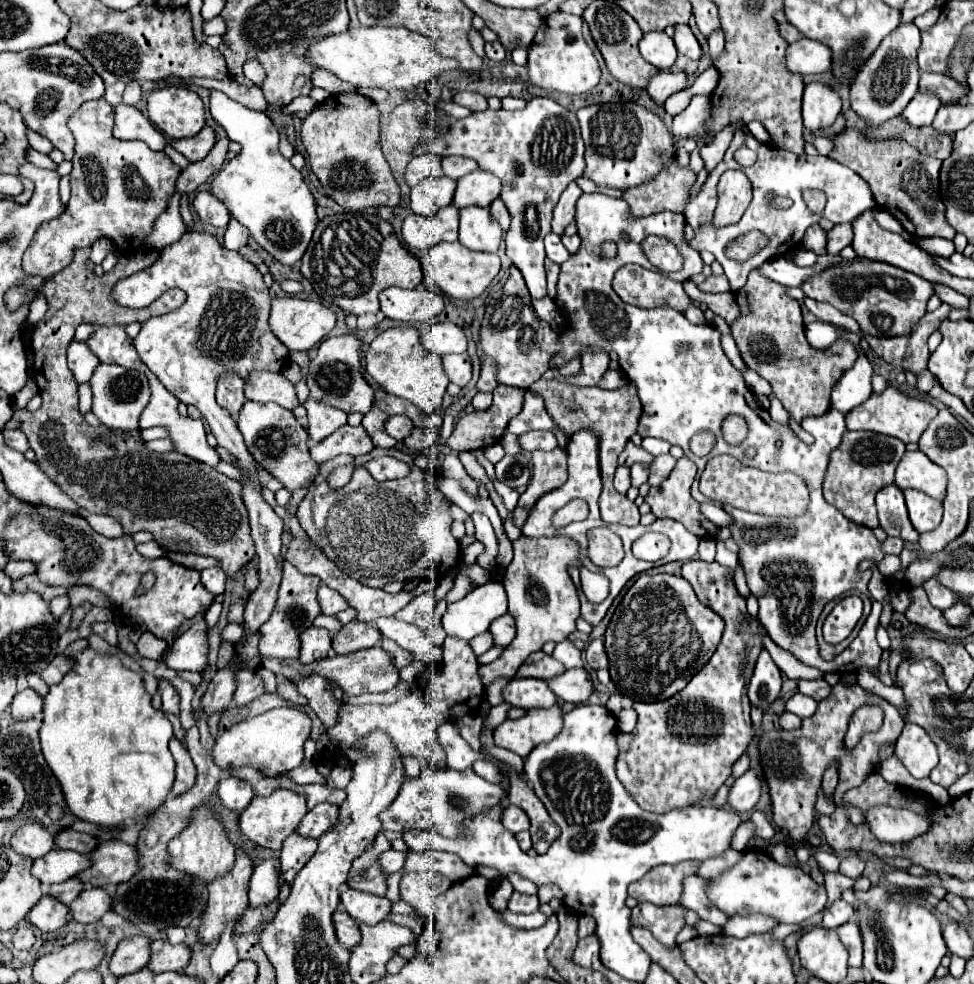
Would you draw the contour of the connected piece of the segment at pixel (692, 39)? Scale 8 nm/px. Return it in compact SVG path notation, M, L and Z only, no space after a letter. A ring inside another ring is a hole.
M678 24L676 26L676 34L674 34L674 44L678 48L680 54L692 58L692 60L700 60L702 58L702 48L696 40L696 36L692 34L688 24Z

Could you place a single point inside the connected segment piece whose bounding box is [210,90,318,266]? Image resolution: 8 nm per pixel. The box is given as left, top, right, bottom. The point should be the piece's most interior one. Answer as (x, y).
(261, 189)

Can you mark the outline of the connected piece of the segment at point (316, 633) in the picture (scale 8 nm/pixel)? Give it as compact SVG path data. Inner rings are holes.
M306 628L300 634L300 662L310 664L328 656L330 650L330 632L326 628Z

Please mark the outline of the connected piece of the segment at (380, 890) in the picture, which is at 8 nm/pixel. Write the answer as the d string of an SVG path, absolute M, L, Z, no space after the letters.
M378 834L376 840L372 842L372 846L360 858L354 860L350 874L348 874L348 886L362 890L362 892L372 892L372 894L384 896L386 888L388 888L388 882L386 882L388 874L384 874L384 870L380 870L378 858L384 850L390 850L390 848L392 846L390 846L388 838L384 834Z

